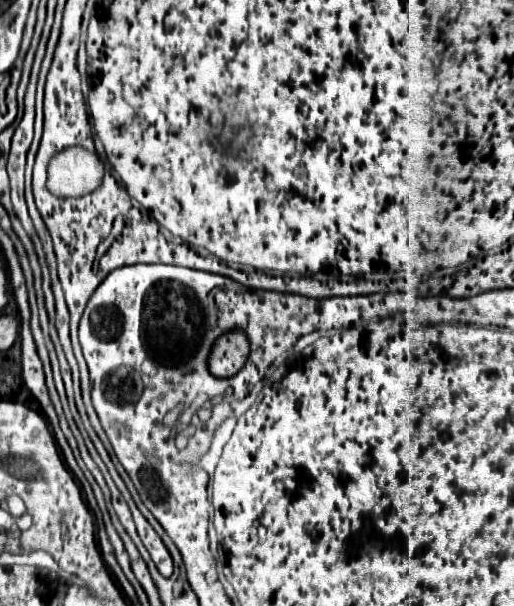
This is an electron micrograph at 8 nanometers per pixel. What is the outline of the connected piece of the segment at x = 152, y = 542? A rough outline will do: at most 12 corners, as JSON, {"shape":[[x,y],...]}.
{"shape":[[129,504],[141,540],[157,570],[165,578],[173,574],[173,560],[159,534]]}

